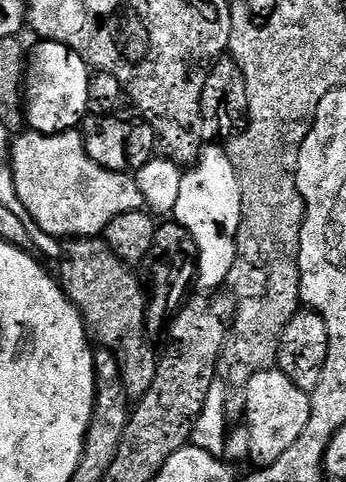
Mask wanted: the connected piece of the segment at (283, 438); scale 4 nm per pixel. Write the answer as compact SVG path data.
M275 367L263 369L248 378L243 386L244 413L248 416L248 453L252 456L253 466L272 465L293 443L298 443L298 435L306 431L312 414L312 398L309 393L294 387L282 370Z

